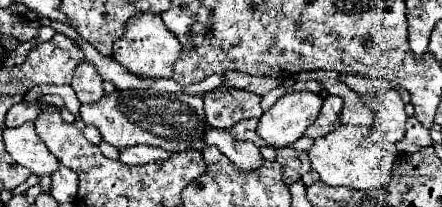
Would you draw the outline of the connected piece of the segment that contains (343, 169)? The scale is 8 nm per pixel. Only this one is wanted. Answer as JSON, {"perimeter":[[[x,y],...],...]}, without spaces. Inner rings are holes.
{"perimeter":[[[339,126],[329,136],[317,138],[309,148],[311,170],[315,170],[321,182],[329,186],[347,186],[355,190],[373,190],[391,182],[391,168],[397,158],[397,150],[391,142],[371,142],[371,128],[367,126]]]}

